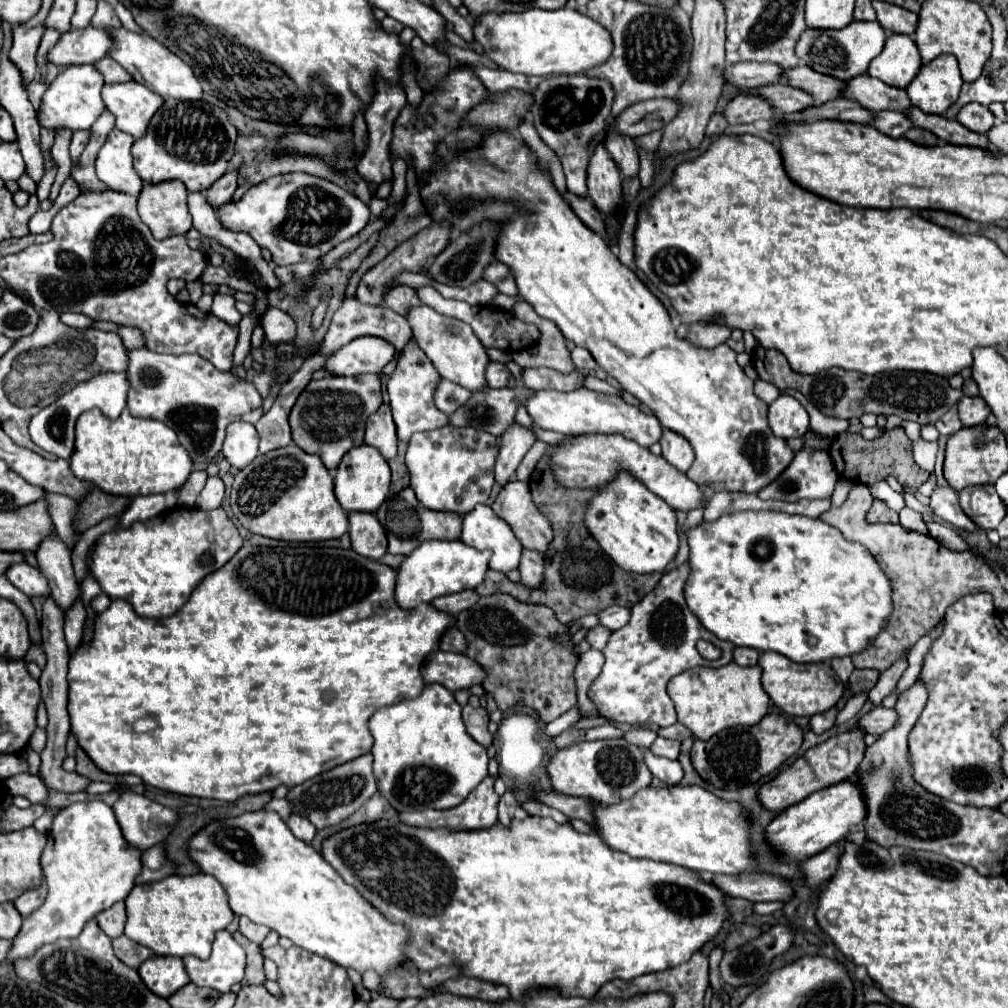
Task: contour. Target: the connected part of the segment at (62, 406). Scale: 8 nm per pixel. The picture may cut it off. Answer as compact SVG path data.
M126 372L96 374L96 376L80 382L76 388L72 388L70 392L60 396L56 402L46 406L44 410L40 410L30 422L30 438L34 440L34 444L38 444L46 452L50 452L58 458L70 458L70 454L74 450L74 424L76 424L78 416L86 410L98 408L98 410L102 410L102 414L106 418L116 420L122 414L122 410L126 408L128 390L130 390L130 380L128 380Z

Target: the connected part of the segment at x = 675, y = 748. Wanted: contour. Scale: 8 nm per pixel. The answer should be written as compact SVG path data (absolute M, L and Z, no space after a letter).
M656 738L654 744L650 746L650 752L654 756L664 756L670 760L678 760L680 754L680 740L668 740L668 738Z

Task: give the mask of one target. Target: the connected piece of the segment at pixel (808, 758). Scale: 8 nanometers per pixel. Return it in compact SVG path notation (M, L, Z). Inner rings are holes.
M854 728L842 734L836 734L834 738L810 748L804 756L800 756L792 766L784 768L778 776L774 776L770 782L766 782L758 796L764 808L768 810L786 810L792 804L802 802L806 796L810 796L816 790L828 788L832 784L838 784L846 778L852 778L856 774L856 770L860 768L860 762L864 758L866 752L866 744L864 744L864 736L866 732L862 728Z

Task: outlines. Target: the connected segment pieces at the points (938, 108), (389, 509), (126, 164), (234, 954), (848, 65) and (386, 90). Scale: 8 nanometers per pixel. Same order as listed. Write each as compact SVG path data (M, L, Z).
M942 54L930 64L924 64L906 92L914 106L928 114L944 114L948 106L958 100L962 88L958 74L958 60L952 54Z
M404 488L400 494L390 496L378 510L376 516L380 524L386 530L388 536L388 552L392 554L404 554L408 556L414 548L418 548L426 540L458 540L460 538L460 524L462 516L454 512L434 512L430 508L424 508L412 488Z
M116 130L108 136L106 144L100 148L96 158L96 176L110 190L124 192L130 196L138 196L142 188L140 176L136 176L132 168L132 146L134 138Z
M220 930L216 934L208 960L184 956L182 962L186 966L190 982L194 982L196 986L214 988L218 992L230 992L230 988L244 978L246 954L228 930Z
M852 20L846 28L840 28L840 30L806 28L796 44L796 56L806 66L810 66L814 72L820 72L820 74L846 82L868 70L868 64L872 62L872 58L878 56L884 42L886 42L886 32L882 36L882 26L876 20L874 22Z
M384 82L378 84L378 92L372 100L372 104L368 106L366 110L366 124L368 124L368 134L370 134L370 142L368 142L368 150L366 154L362 156L362 160L358 162L356 170L358 174L368 180L368 182L376 182L380 184L382 180L388 180L392 178L392 158L390 158L390 144L392 144L392 138L394 138L394 122L396 118L400 116L400 108L406 106L406 94L402 88L398 86L388 86Z

